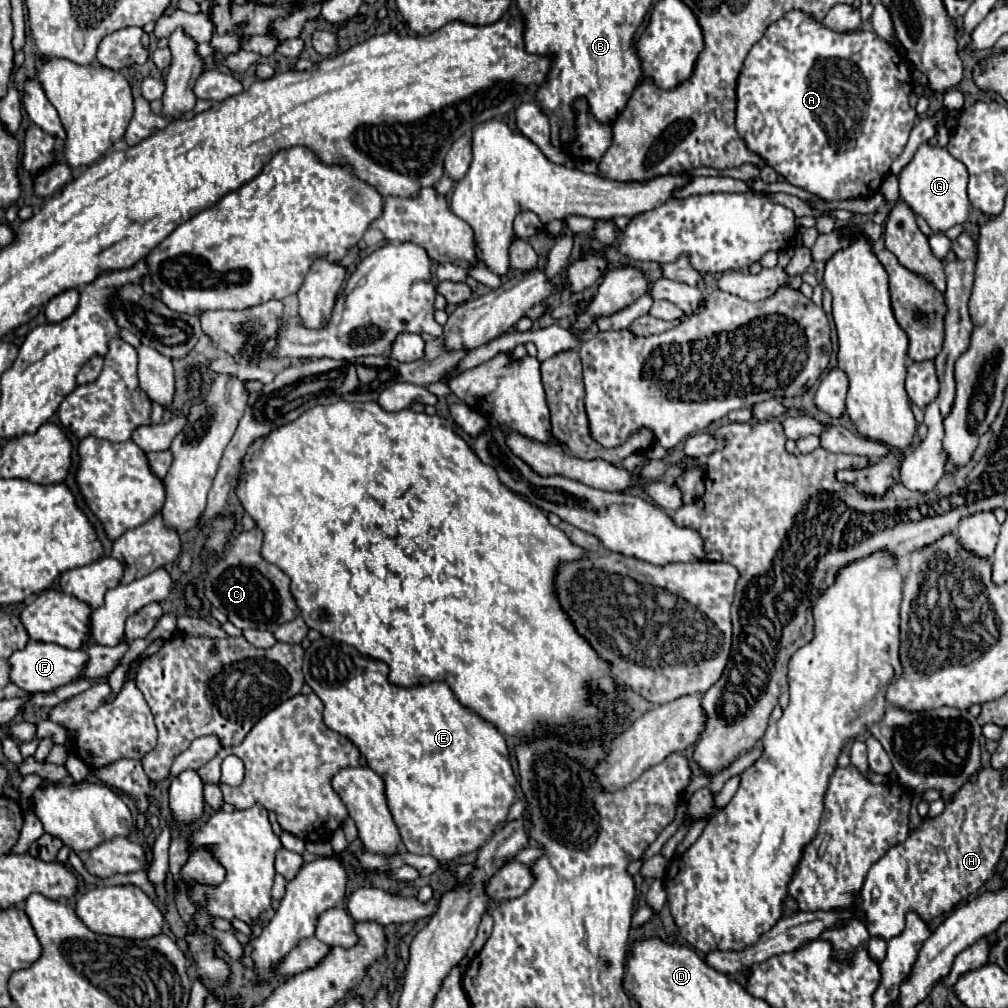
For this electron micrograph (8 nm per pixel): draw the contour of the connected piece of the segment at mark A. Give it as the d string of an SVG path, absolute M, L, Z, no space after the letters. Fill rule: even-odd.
M790 10L780 20L776 20L774 24L768 26L766 34L754 44L748 58L744 60L744 66L742 66L742 72L740 72L740 78L738 78L736 85L736 128L738 128L740 136L744 138L746 146L752 152L760 154L766 160L766 164L772 166L778 174L782 174L790 184L818 196L820 200L828 200L828 202L856 200L856 198L872 196L880 188L886 174L890 174L892 162L906 148L908 136L910 136L914 122L918 118L914 108L908 102L910 92L912 92L912 78L910 78L908 62L900 56L900 52L892 44L882 40L878 34L874 34L870 30L836 32L836 30L826 28L820 20L814 20L810 14L806 14L802 10Z

